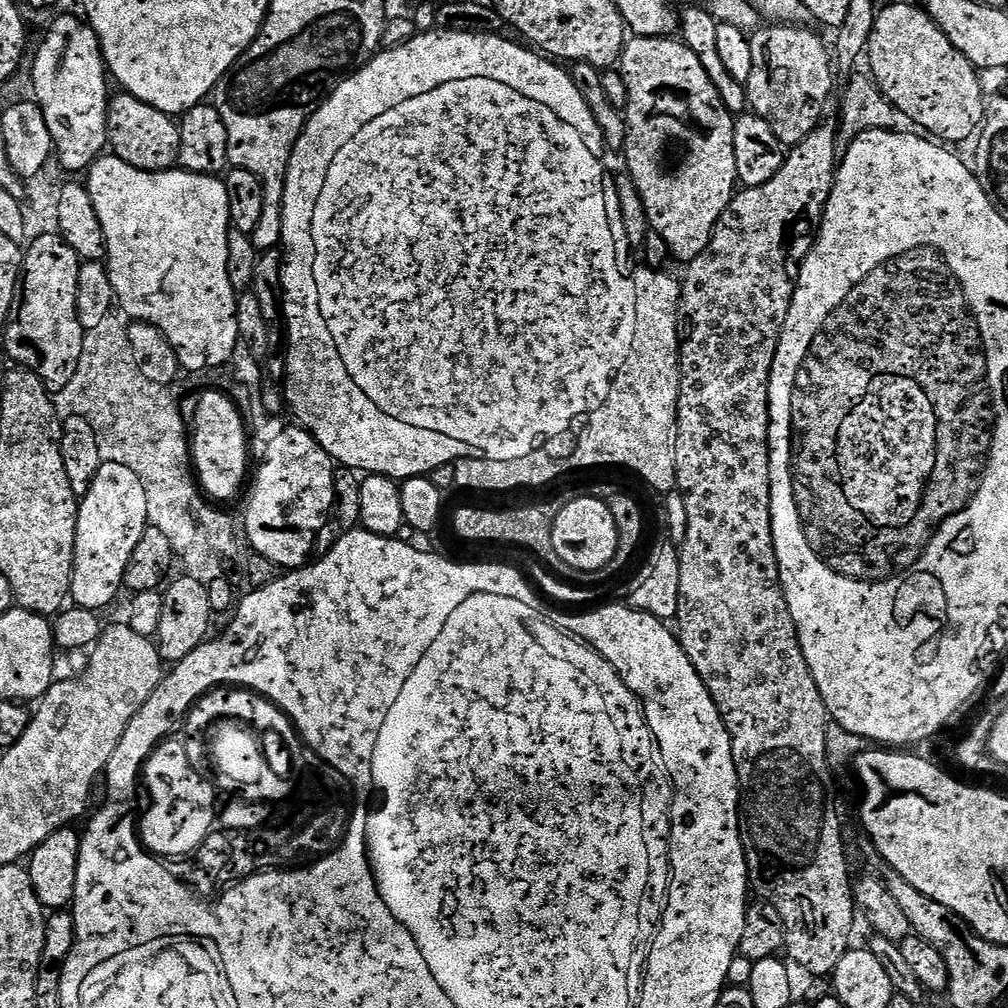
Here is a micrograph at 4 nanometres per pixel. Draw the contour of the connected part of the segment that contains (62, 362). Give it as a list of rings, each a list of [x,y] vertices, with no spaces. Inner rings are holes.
[[[48,234],[46,236],[35,237],[27,245],[26,251],[24,253],[24,270],[22,273],[22,283],[20,286],[20,291],[18,293],[18,299],[16,302],[16,307],[12,314],[12,319],[8,321],[8,327],[3,329],[2,336],[4,336],[4,348],[8,351],[8,356],[13,361],[13,365],[26,368],[28,371],[38,374],[38,378],[42,378],[42,382],[49,390],[57,390],[56,388],[67,389],[71,385],[72,380],[76,376],[76,371],[80,365],[80,359],[82,358],[82,350],[84,349],[84,327],[82,322],[78,318],[78,274],[80,273],[80,266],[82,259],[71,248],[70,245],[64,240],[64,237],[60,234]]]

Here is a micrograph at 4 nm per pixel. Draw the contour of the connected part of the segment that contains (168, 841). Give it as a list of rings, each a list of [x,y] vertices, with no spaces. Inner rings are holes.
[[[176,738],[161,741],[145,764],[145,782],[150,794],[150,808],[140,822],[142,845],[155,856],[162,855],[162,852],[174,856],[181,852],[195,853],[213,831],[216,822],[214,806],[218,794],[215,785],[192,768],[187,745],[183,741],[176,741]]]

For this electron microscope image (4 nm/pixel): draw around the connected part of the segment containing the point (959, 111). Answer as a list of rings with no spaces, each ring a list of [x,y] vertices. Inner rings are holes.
[[[910,4],[881,7],[868,40],[866,58],[870,60],[871,77],[883,95],[929,137],[949,145],[960,144],[979,130],[984,120],[981,73],[956,49],[923,7]]]

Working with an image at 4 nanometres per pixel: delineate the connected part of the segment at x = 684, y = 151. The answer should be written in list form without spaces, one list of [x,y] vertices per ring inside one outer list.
[[[637,36],[629,39],[624,45],[624,53],[620,55],[618,71],[626,82],[628,91],[628,107],[626,109],[626,119],[628,121],[628,133],[626,134],[626,146],[623,150],[623,159],[628,159],[626,172],[632,176],[634,186],[637,187],[638,194],[641,195],[645,204],[646,214],[651,224],[651,231],[662,234],[666,238],[666,246],[673,257],[676,256],[683,262],[691,262],[700,257],[708,248],[708,243],[712,240],[712,235],[716,232],[716,223],[722,218],[722,214],[730,206],[733,196],[738,191],[738,181],[736,178],[736,158],[734,156],[734,130],[736,120],[720,97],[718,90],[711,82],[711,78],[703,69],[702,62],[694,50],[688,48],[684,42],[676,38],[665,38],[663,36]]]

